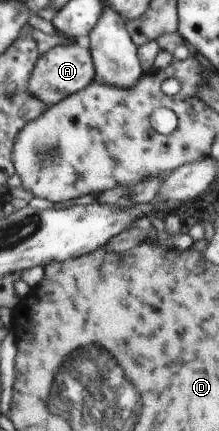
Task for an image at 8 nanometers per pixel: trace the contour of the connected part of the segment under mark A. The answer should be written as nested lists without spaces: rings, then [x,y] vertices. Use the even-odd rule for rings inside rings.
[[[76,40],[71,41],[72,44],[54,46],[39,56],[33,75],[30,76],[29,92],[33,93],[47,106],[61,103],[64,96],[81,91],[94,76],[96,68],[92,68],[92,54],[88,54],[86,48],[80,48]]]

